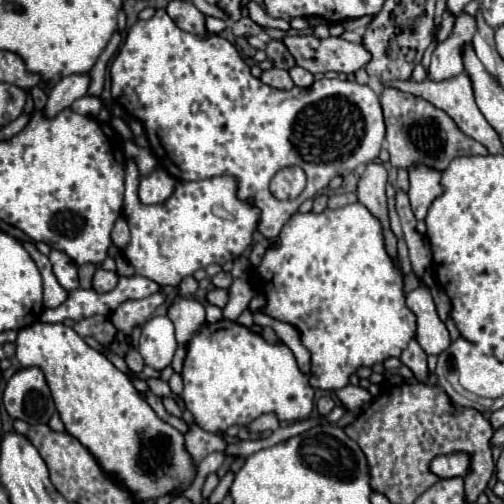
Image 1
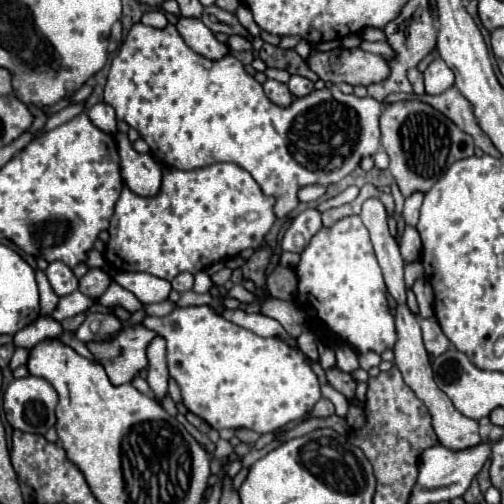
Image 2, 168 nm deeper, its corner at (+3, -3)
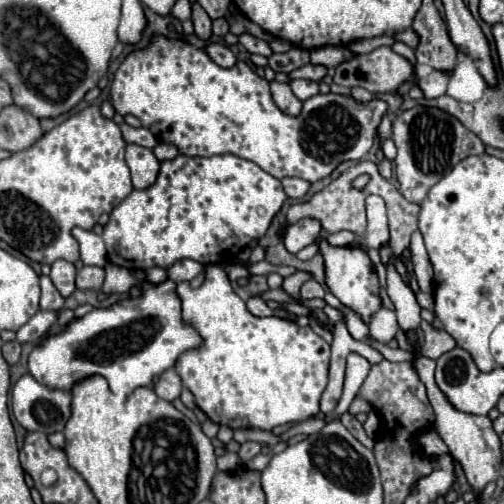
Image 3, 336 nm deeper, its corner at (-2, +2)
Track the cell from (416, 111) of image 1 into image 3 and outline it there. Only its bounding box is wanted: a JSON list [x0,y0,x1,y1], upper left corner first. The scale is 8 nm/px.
[393,105,485,203]

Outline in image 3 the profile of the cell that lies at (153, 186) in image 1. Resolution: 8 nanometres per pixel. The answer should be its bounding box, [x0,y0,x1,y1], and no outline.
[125,145,161,189]

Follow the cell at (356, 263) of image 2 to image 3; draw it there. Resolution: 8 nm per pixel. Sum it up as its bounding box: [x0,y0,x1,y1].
[319,237,381,325]

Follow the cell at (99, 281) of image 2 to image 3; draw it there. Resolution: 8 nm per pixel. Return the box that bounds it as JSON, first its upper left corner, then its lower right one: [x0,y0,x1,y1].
[77,267,105,289]

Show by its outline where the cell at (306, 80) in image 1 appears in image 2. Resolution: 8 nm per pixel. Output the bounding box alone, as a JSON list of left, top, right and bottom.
[288,76,314,98]

